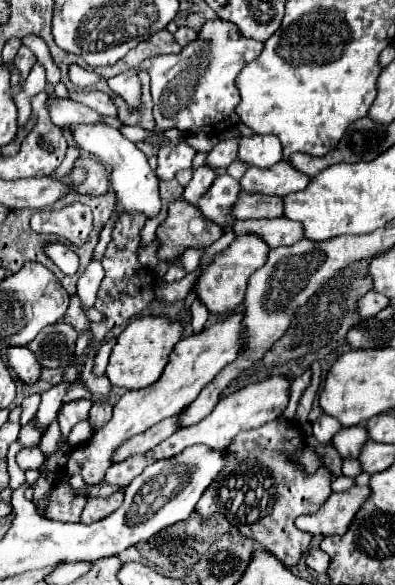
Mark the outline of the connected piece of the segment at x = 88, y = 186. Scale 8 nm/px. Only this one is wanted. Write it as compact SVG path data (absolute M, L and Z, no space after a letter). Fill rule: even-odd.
M79 157L75 161L73 167L81 167L85 169L85 183L81 183L81 187L77 187L75 191L81 195L103 195L109 189L109 177L105 167L95 161L93 157Z

